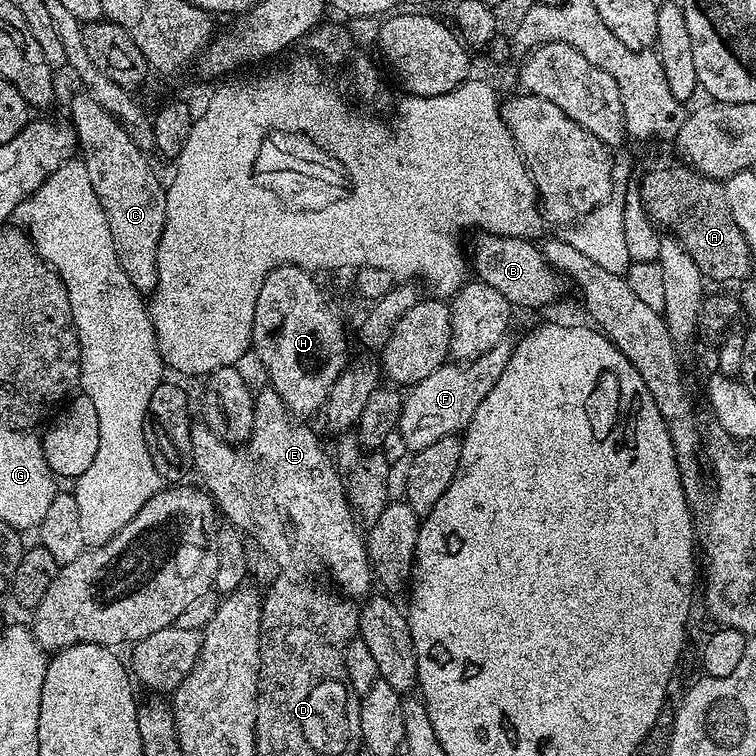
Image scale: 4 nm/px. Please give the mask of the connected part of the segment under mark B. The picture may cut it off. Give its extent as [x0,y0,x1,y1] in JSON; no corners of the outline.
[470,232,561,308]

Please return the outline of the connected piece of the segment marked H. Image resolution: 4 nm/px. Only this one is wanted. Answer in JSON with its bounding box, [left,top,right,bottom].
[251,264,350,418]

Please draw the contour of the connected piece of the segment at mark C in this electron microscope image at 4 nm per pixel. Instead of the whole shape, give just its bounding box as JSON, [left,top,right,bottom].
[70,94,166,294]

